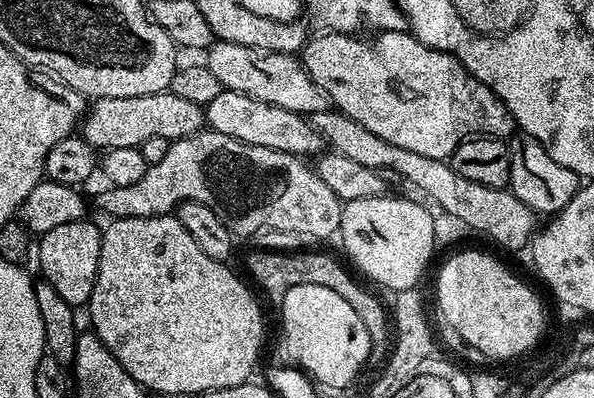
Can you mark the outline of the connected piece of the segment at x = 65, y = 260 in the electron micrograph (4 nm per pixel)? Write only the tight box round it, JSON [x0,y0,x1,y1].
[36,219,103,309]

